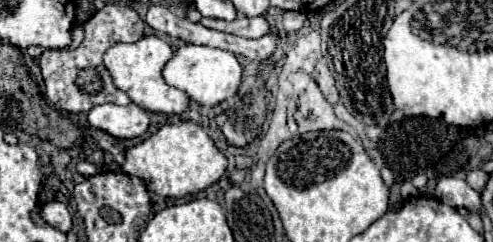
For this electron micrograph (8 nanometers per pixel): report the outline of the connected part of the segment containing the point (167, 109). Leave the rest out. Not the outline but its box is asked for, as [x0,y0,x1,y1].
[104,35,190,115]

